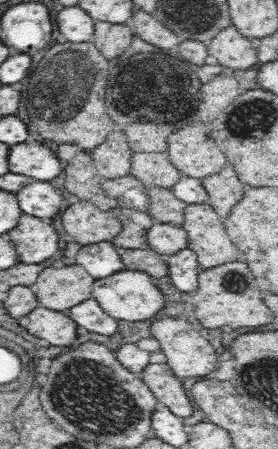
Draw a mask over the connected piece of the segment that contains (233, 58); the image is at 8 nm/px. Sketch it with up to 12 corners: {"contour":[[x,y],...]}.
{"contour":[[234,24],[207,49],[224,69],[259,66],[257,49]]}

